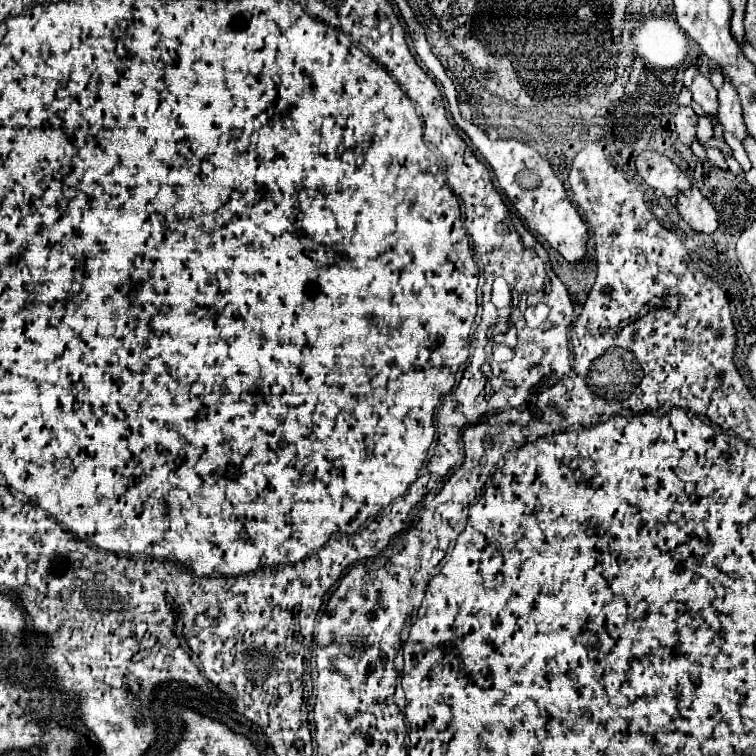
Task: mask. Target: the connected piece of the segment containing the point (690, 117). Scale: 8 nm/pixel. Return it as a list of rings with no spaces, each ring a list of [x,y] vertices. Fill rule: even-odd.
[[[690,105],[678,109],[678,113],[676,113],[676,131],[678,131],[678,137],[682,139],[682,143],[690,145],[696,139],[698,119],[700,117],[694,113],[694,109]]]

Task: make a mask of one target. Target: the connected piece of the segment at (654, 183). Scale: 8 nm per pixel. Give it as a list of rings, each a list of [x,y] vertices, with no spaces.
[[[654,151],[640,153],[636,157],[636,169],[640,177],[648,181],[652,189],[664,193],[664,197],[676,197],[684,189],[692,187],[690,177],[686,177],[676,163]]]

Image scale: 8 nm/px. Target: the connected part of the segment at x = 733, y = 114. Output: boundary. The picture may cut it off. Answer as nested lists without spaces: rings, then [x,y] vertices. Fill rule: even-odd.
[[[724,81],[724,87],[718,91],[718,121],[722,123],[724,131],[730,131],[738,141],[744,141],[748,137],[744,119],[742,119],[742,105],[736,89],[730,85],[730,81]]]

